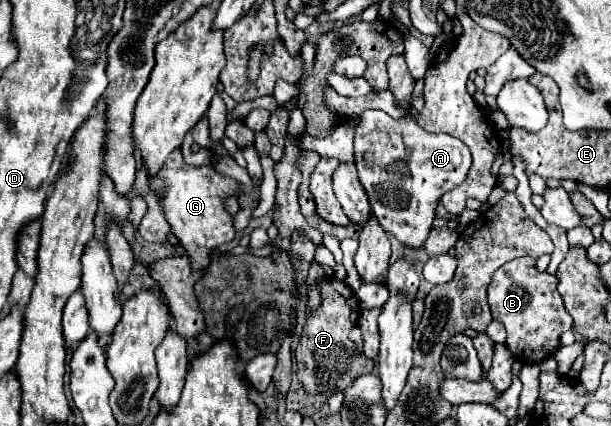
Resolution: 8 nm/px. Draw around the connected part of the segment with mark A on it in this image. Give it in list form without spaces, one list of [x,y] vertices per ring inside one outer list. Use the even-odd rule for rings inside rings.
[[[365,110],[355,128],[355,166],[379,224],[401,244],[423,248],[441,196],[467,178],[471,152],[453,136],[427,134],[413,116],[399,120],[381,110]]]

